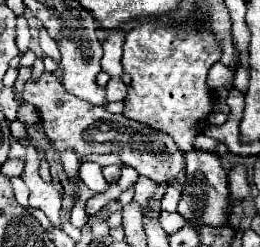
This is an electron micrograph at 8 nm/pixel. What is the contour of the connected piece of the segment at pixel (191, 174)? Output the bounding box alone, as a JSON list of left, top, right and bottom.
[176,151,230,229]

